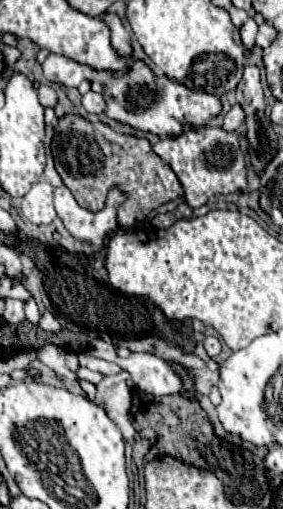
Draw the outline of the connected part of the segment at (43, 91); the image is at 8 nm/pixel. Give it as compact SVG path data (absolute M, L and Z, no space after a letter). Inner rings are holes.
M48 85L38 87L38 97L40 97L40 103L42 103L44 107L56 107L56 103L58 103L56 91L54 91L52 87L48 87Z

